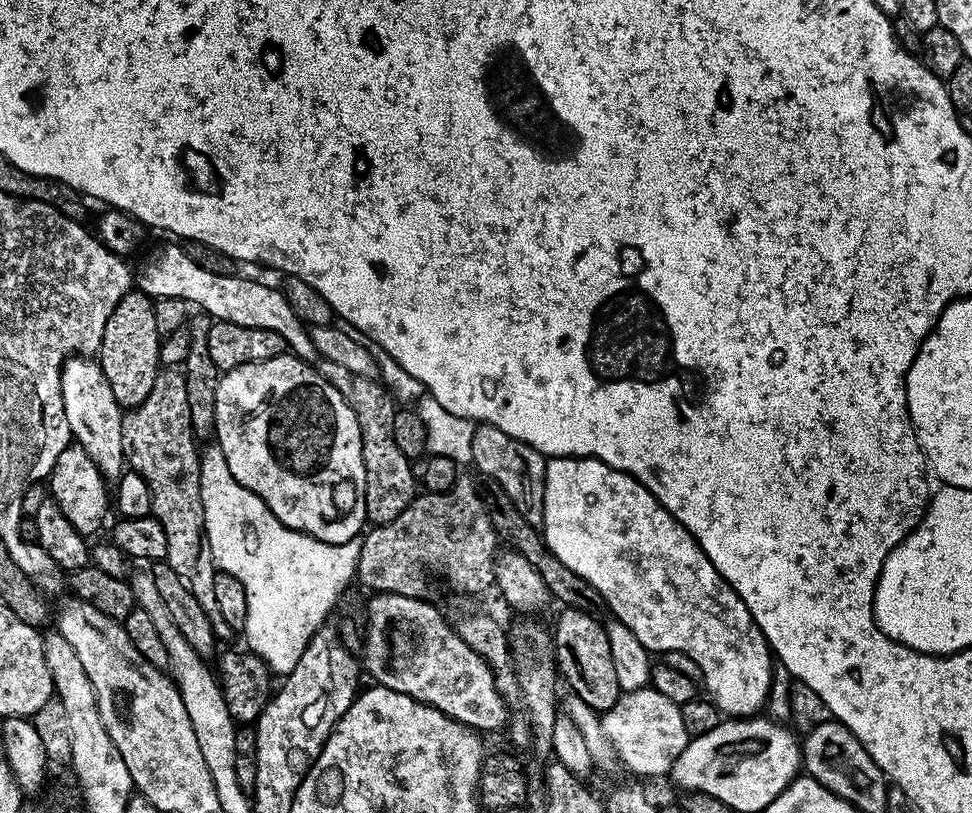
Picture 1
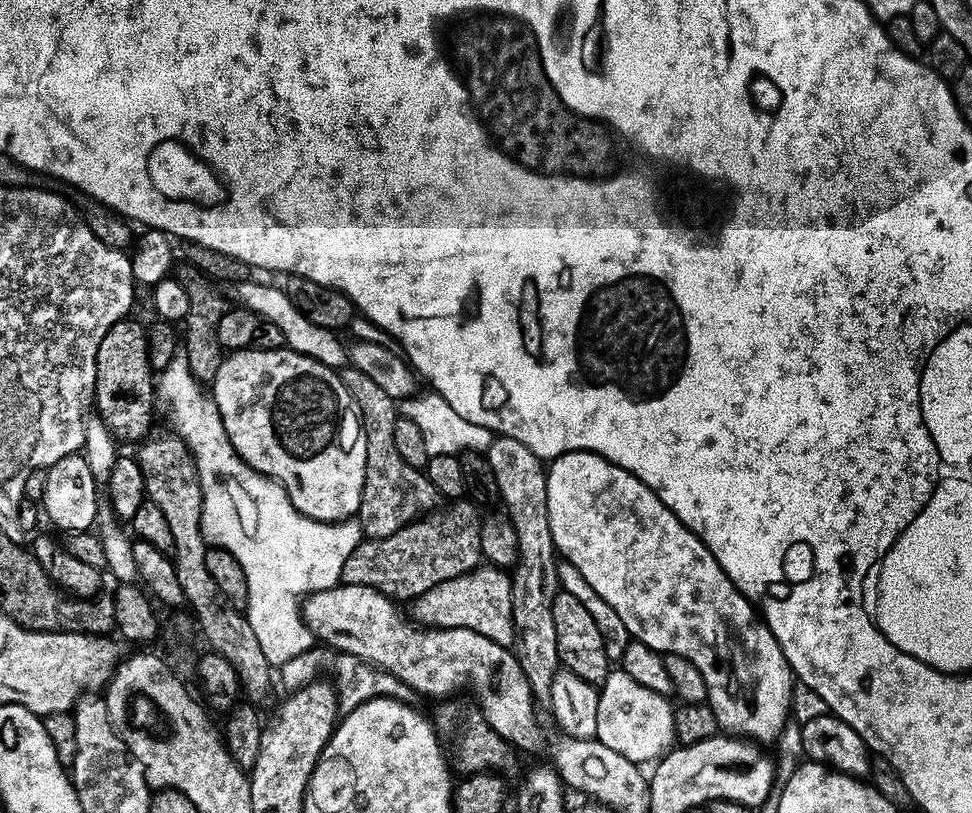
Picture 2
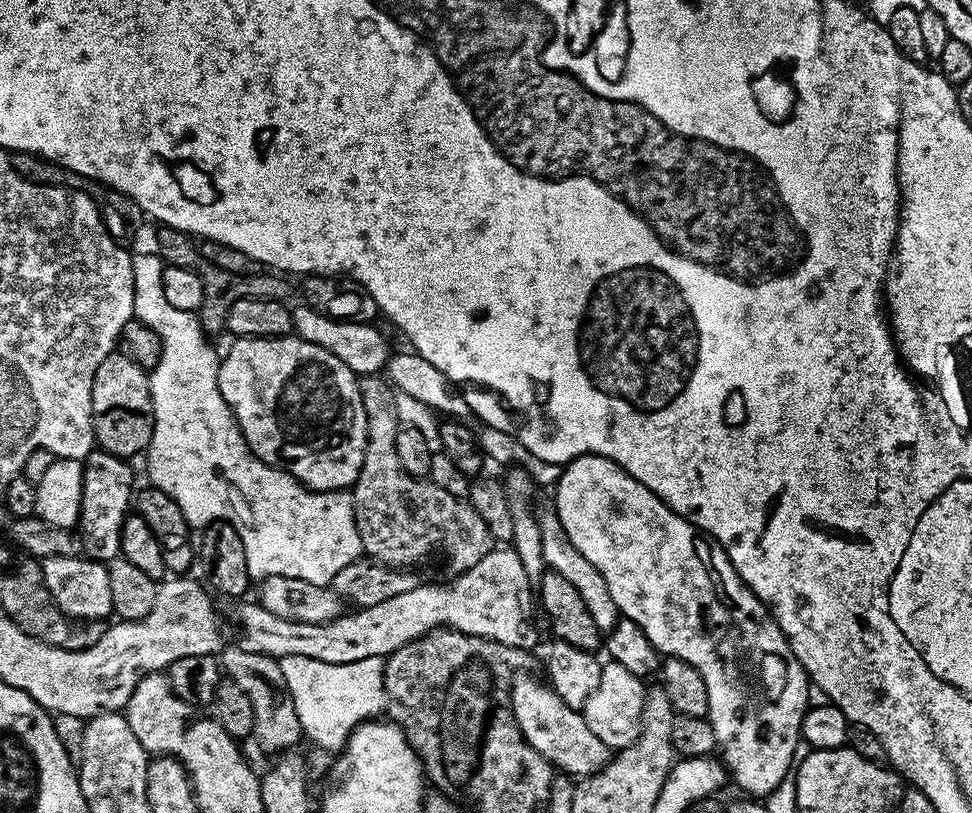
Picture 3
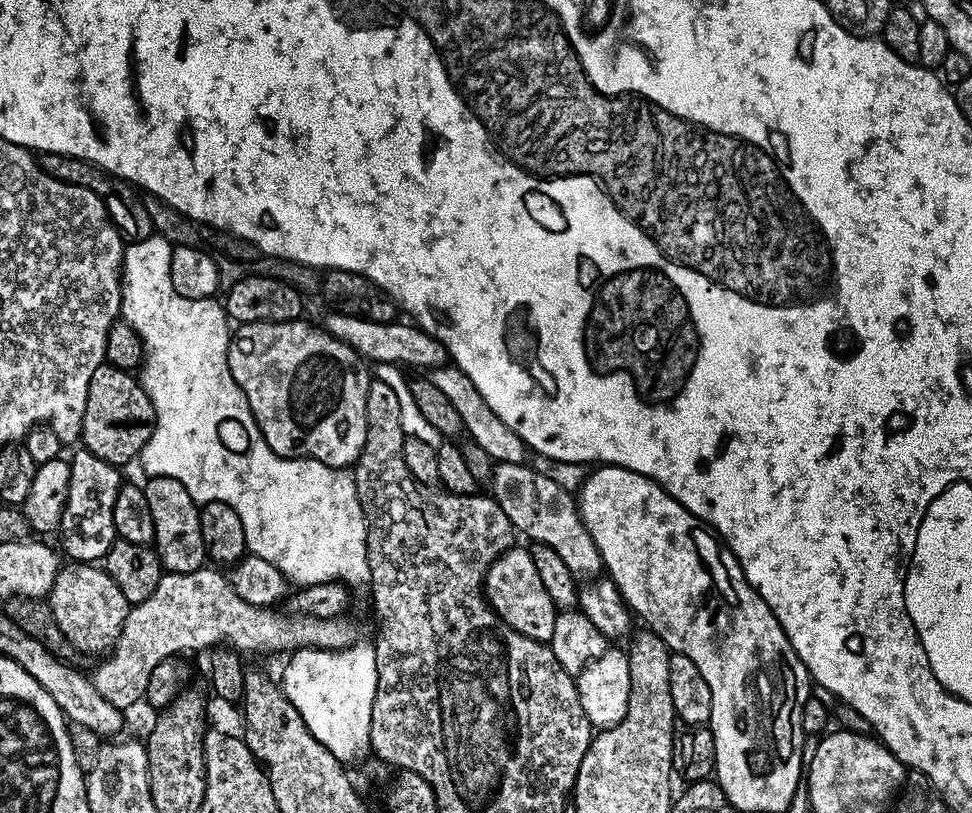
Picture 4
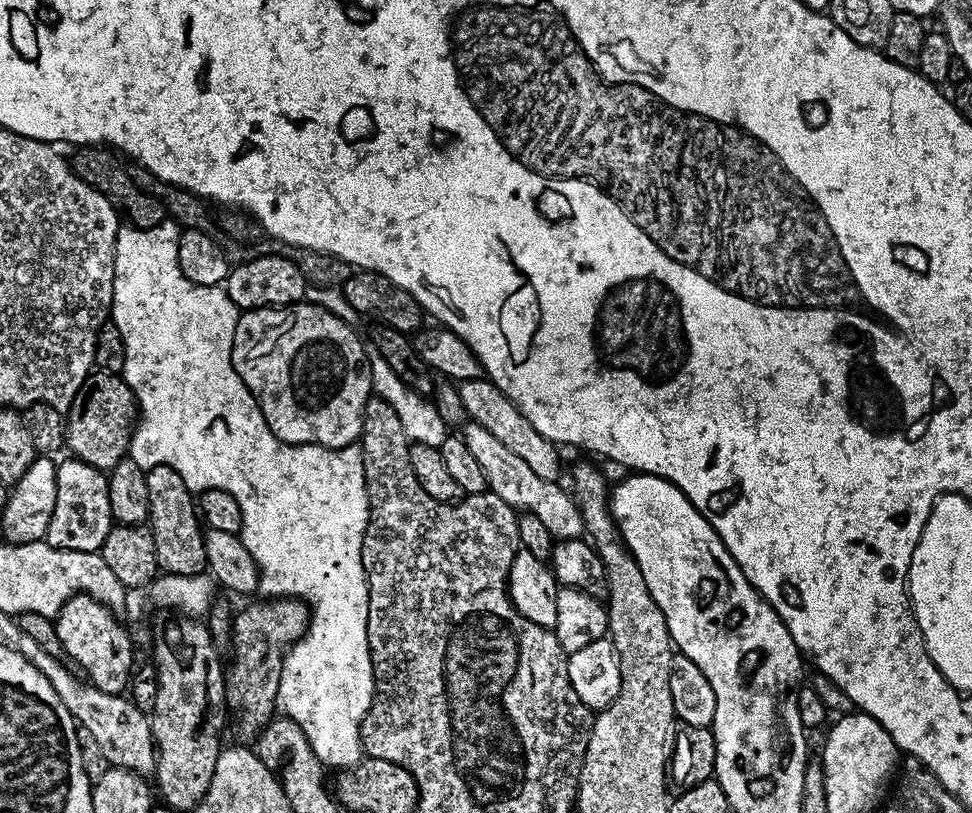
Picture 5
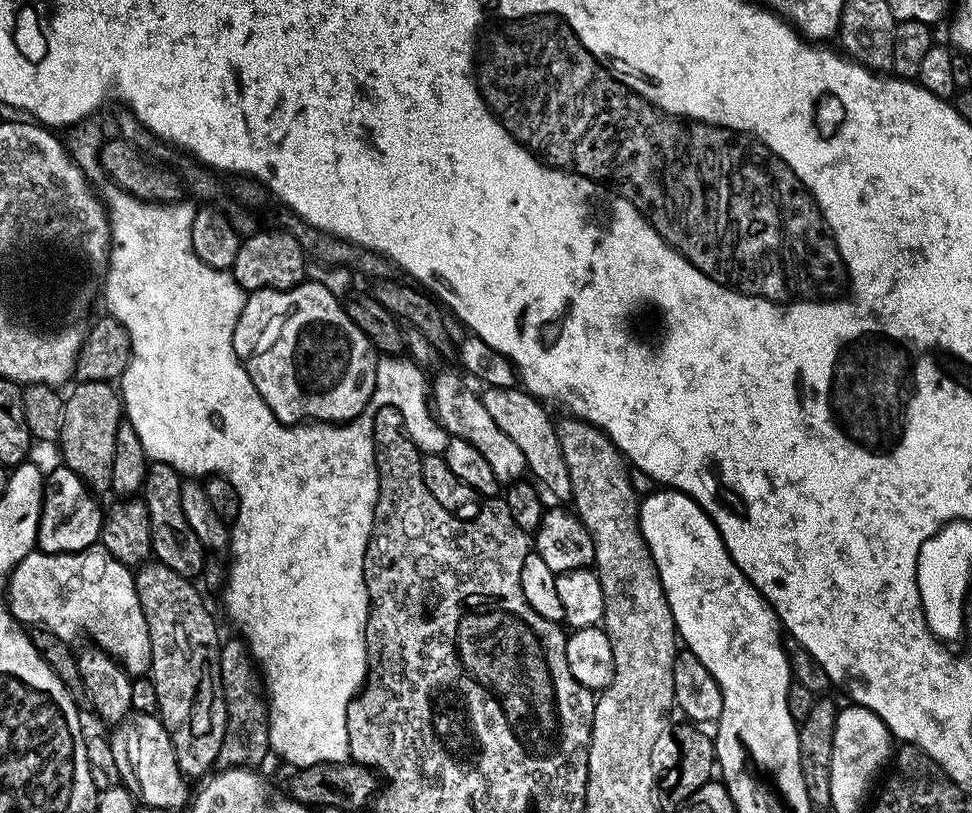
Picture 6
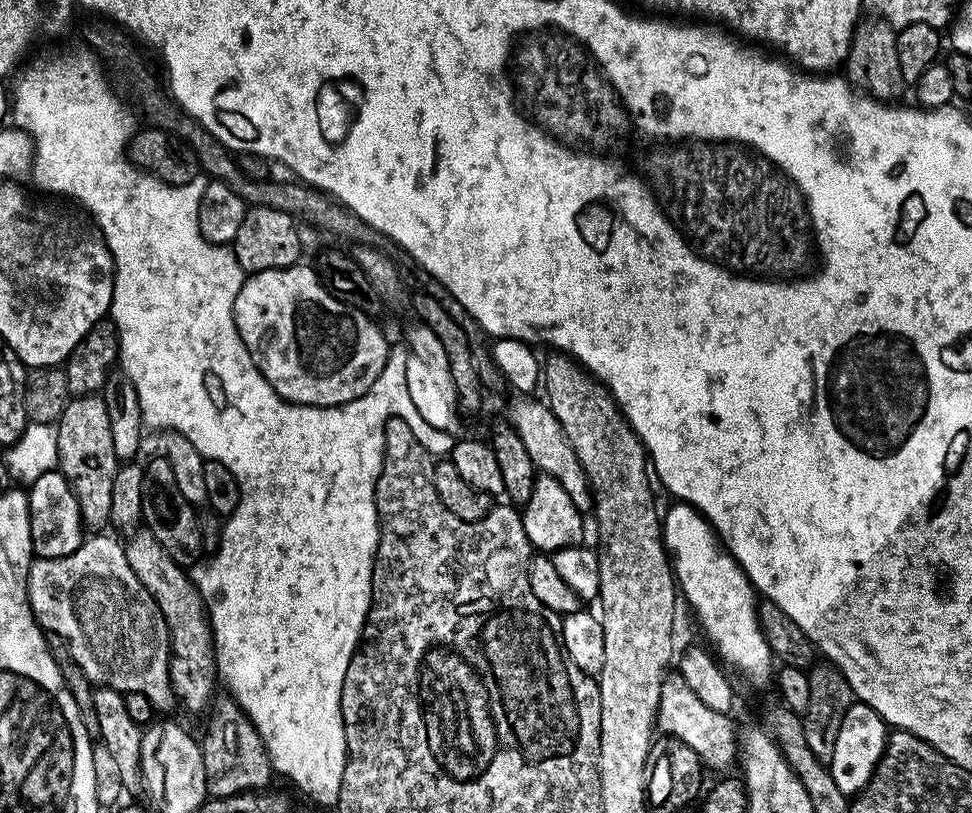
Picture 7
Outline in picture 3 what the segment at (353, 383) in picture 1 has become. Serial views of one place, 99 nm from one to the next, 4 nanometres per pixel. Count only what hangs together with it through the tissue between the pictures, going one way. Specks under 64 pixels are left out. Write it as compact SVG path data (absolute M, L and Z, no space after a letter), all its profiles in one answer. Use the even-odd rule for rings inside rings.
M380 374L362 376L359 381L362 406L366 410L366 450L362 458L362 470L350 493L363 555L375 563L386 564L389 568L408 570L416 566L412 564L426 559L431 552L444 552L452 574L470 570L474 562L482 562L482 558L486 558L486 554L494 547L486 522L479 517L478 511L472 508L467 499L446 494L446 490L434 486L427 479L417 478L402 470L402 462L398 462L398 450L394 446L398 439L398 430L402 426L402 413L396 405L397 393Z

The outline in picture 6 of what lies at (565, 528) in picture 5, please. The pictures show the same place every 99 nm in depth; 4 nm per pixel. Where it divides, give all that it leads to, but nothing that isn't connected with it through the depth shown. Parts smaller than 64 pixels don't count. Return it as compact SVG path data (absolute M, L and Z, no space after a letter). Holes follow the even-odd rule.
M437 371L433 375L437 376L430 380L430 407L441 428L449 437L457 436L470 442L470 446L475 446L486 458L486 463L494 469L494 475L500 479L501 485L507 486L519 481L523 477L520 475L526 472L522 450L518 450L518 445L495 424L494 418L490 418L483 399L464 388L465 377L459 371L444 371Z

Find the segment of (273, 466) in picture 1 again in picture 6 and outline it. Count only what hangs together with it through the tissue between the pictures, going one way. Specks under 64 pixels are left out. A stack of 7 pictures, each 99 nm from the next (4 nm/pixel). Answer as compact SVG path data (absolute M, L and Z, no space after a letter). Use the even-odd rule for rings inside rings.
M305 282L296 284L293 288L263 288L257 292L247 293L244 305L242 306L242 314L234 326L234 350L238 354L240 361L244 363L244 368L250 374L250 378L254 382L258 394L262 394L266 406L270 406L274 418L278 418L289 426L305 422L347 424L348 421L365 415L366 409L372 403L372 395L376 389L376 362L378 353L373 348L370 338L366 338L366 334L362 334L362 330L358 330L358 326L348 317L348 311L344 309L343 303L339 299L336 301L335 294L324 284Z

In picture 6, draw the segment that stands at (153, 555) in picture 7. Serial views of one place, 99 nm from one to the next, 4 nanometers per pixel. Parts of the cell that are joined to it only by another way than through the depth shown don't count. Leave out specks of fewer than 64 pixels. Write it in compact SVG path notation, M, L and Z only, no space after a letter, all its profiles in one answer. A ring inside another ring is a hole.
M159 562L139 565L134 575L138 602L142 606L142 614L146 614L146 626L150 630L150 679L154 682L154 690L158 690L156 712L170 734L181 774L185 778L204 775L207 777L217 767L226 730L226 702L220 677L222 635L220 636L219 630L216 629L216 620L212 617L211 610L204 605L205 597L201 589L189 577L174 574L170 566Z

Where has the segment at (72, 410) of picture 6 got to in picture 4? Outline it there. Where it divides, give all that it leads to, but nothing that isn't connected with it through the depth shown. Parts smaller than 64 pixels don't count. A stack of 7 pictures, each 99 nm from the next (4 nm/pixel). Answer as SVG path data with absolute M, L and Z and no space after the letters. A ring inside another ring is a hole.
M107 362L94 370L84 411L83 447L106 462L124 466L127 460L135 461L139 457L140 449L152 437L155 422L156 407L145 394L141 381L131 371Z

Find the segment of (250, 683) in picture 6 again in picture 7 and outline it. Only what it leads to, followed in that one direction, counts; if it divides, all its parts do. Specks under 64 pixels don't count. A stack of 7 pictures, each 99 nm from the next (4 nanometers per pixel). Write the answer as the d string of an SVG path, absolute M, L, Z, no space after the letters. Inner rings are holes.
M230 694L217 695L211 705L212 718L208 733L202 736L202 762L206 766L209 797L227 797L236 793L267 789L274 780L272 760L250 718Z

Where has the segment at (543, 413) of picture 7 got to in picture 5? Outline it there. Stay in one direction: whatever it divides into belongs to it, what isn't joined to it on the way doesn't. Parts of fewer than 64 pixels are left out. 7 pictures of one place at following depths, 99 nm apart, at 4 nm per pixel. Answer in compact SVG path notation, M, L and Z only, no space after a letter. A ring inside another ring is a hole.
M477 378L461 380L458 387L462 405L465 406L468 420L471 423L486 426L486 430L490 434L494 434L494 438L498 438L498 442L502 442L502 446L506 446L506 450L518 454L518 458L522 458L522 462L526 462L526 466L530 466L530 470L534 470L534 474L538 474L538 478L553 482L561 479L559 477L561 449L546 438L542 438L542 434L538 434L538 430L534 430L534 426L530 426L530 422L518 410L516 403L497 384L493 384L487 378Z

